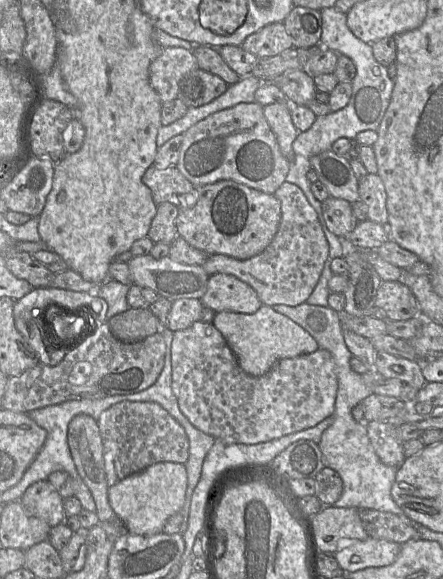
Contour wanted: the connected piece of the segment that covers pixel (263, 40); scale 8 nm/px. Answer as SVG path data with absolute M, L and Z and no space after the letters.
M282 22L271 23L248 36L241 48L259 59L276 56L293 48L293 39Z

